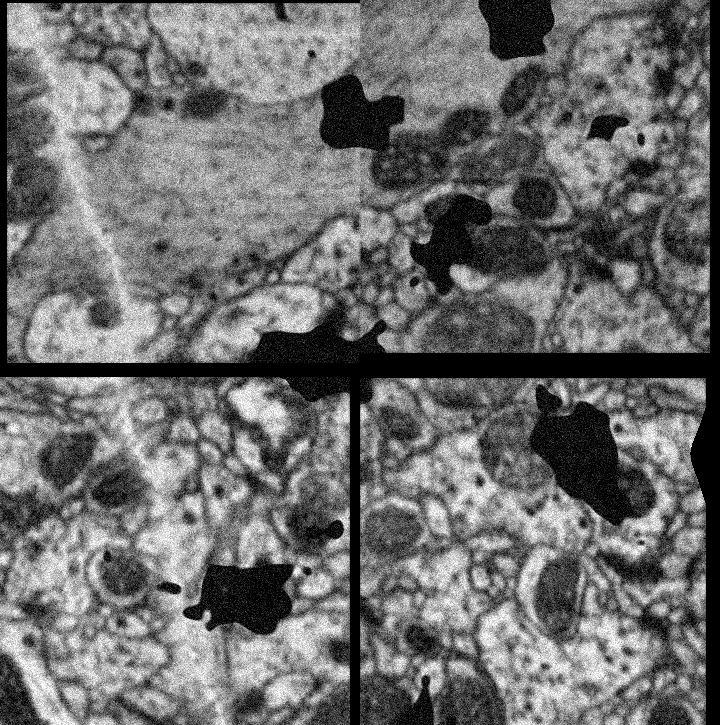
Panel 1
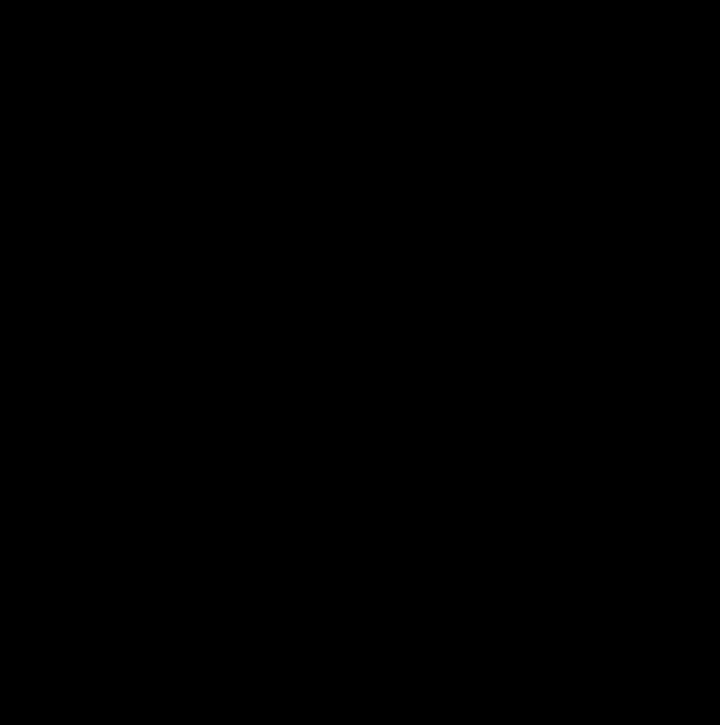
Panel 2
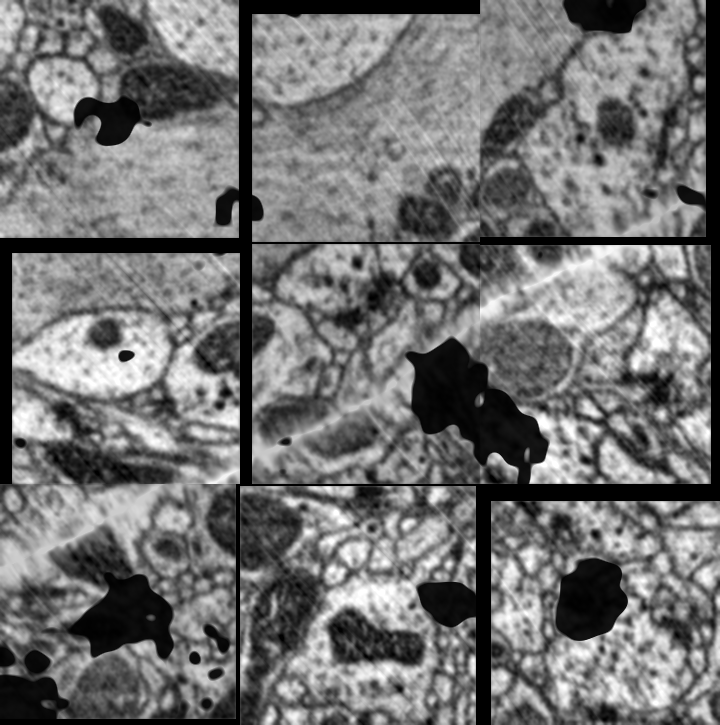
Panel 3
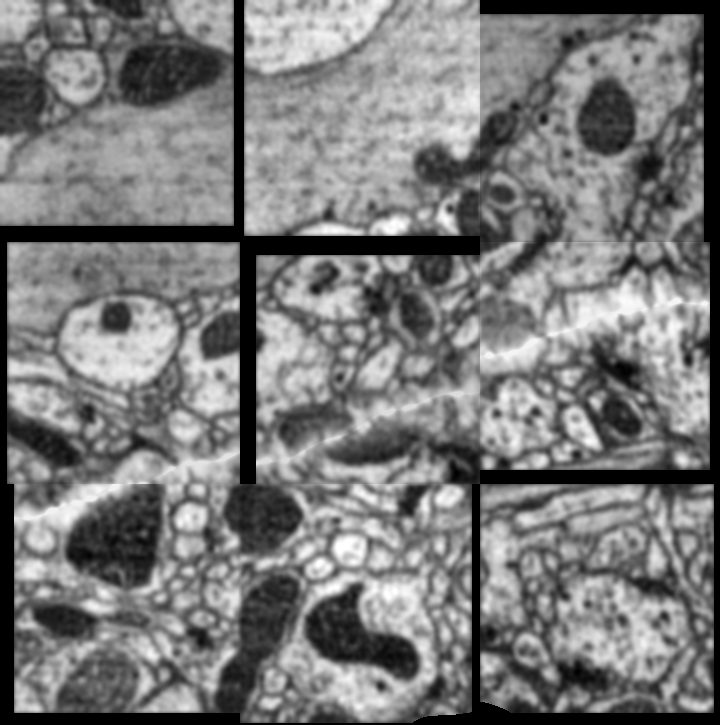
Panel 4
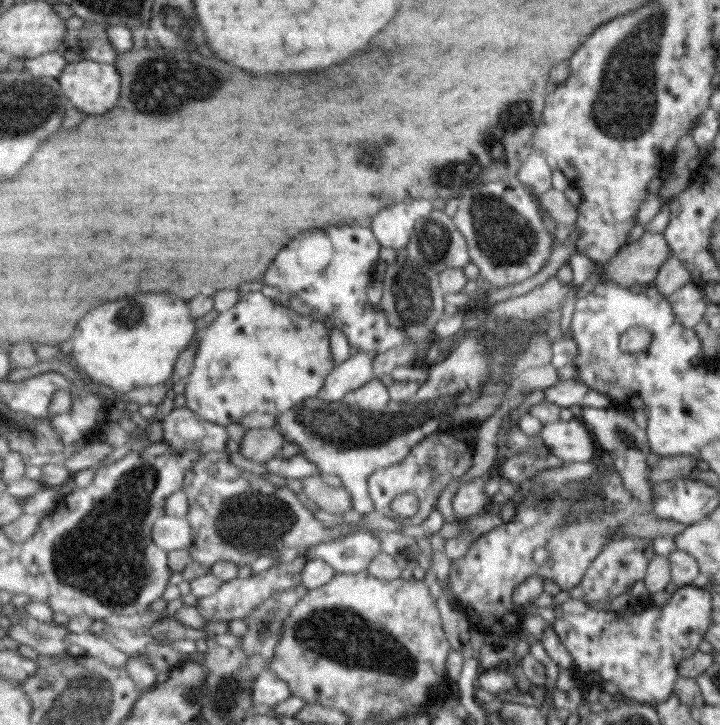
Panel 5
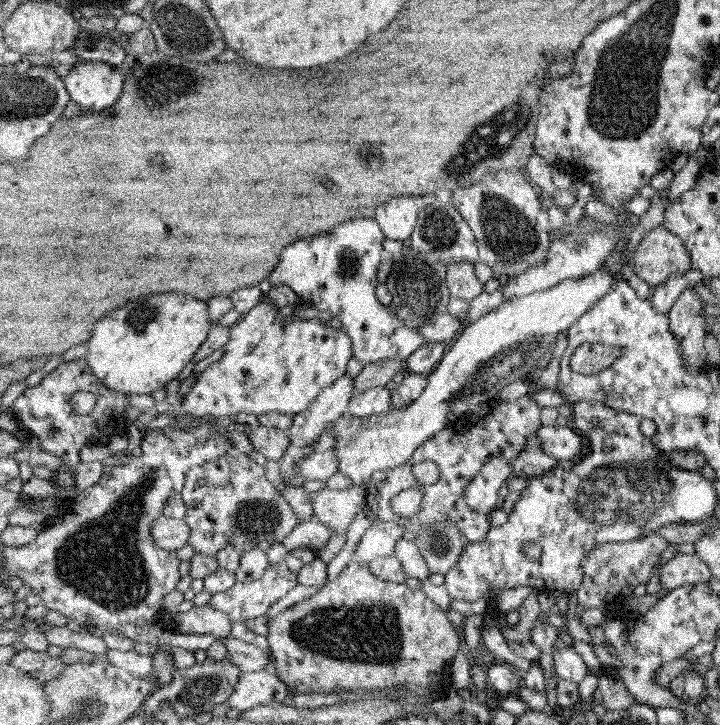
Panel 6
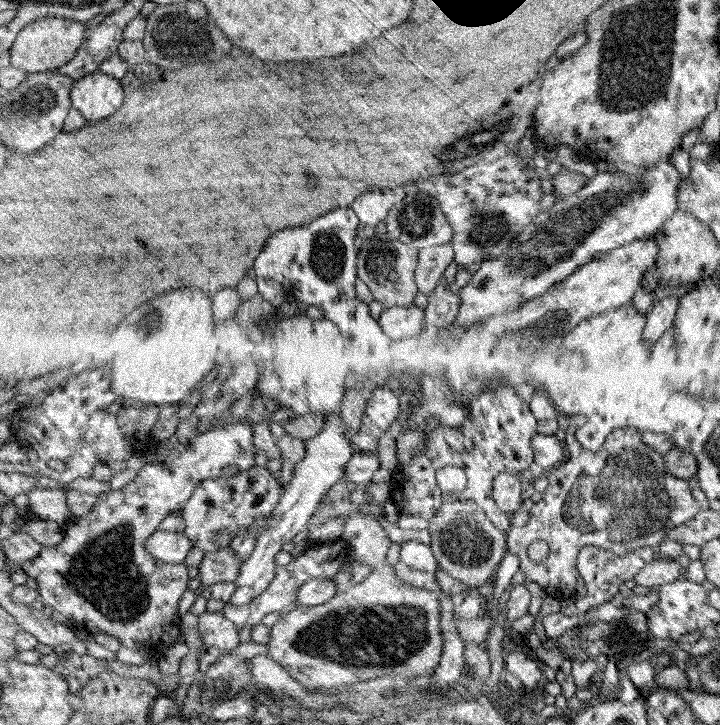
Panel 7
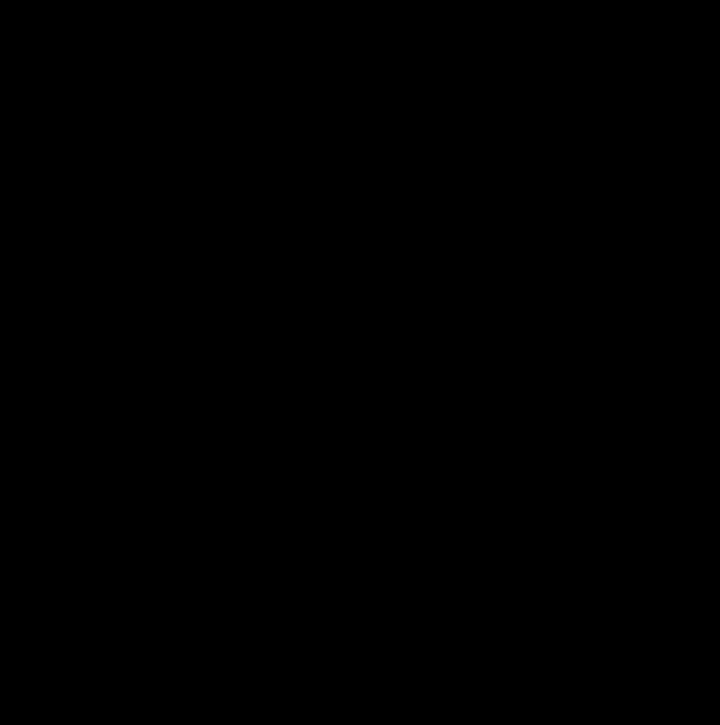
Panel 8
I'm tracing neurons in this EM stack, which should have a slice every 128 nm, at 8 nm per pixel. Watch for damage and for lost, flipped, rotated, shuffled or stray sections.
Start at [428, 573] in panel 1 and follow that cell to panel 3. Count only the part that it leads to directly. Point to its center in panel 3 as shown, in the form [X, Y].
[521, 621]

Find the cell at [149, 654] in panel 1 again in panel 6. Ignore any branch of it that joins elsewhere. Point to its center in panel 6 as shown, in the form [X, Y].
[248, 602]

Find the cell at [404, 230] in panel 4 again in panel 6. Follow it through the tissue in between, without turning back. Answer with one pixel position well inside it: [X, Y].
[399, 219]

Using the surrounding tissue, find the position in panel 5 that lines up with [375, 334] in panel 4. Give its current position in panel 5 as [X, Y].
[367, 320]

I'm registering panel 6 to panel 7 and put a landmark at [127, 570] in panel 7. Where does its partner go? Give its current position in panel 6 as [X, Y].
[125, 562]

